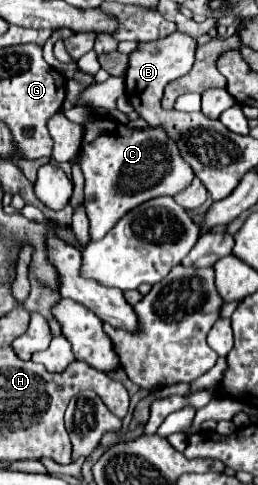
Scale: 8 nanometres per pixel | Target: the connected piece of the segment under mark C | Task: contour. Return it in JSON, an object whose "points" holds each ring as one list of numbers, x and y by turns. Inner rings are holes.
{"points":[[94,117,84,125,78,163,86,179,84,193,92,241,102,239,130,209,160,195,176,195,194,179,194,173,180,157,176,143,168,139,160,127,136,131,106,117]]}

